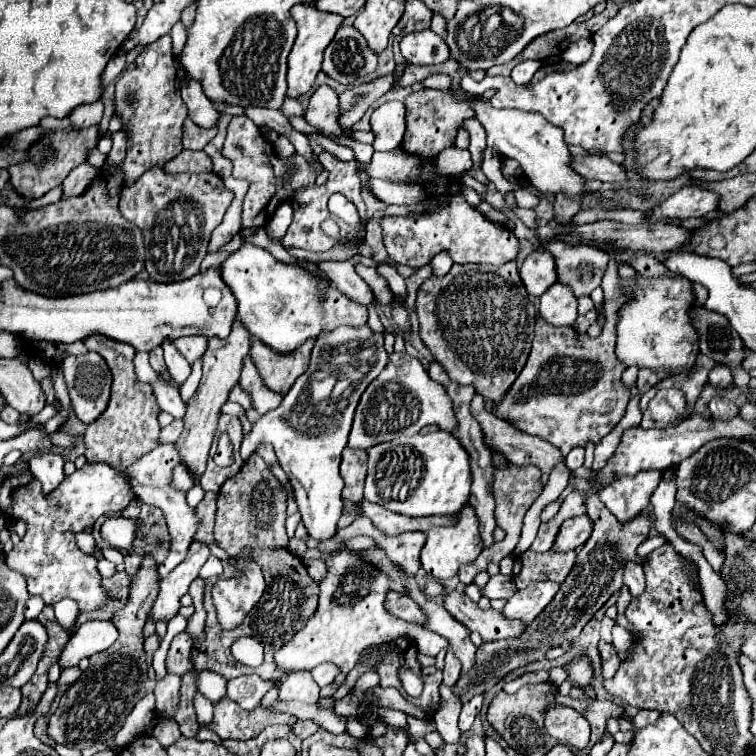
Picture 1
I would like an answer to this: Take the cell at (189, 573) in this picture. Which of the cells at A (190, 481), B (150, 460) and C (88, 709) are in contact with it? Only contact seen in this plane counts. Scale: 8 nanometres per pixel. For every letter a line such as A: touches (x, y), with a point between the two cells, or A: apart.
A: apart
B: touches (178, 563)
C: touches (156, 598)

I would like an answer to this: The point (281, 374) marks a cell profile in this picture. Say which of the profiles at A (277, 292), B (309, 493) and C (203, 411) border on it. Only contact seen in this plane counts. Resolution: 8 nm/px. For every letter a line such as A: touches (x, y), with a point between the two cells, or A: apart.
A: touches (281, 352)
B: touches (304, 371)
C: touches (250, 347)

